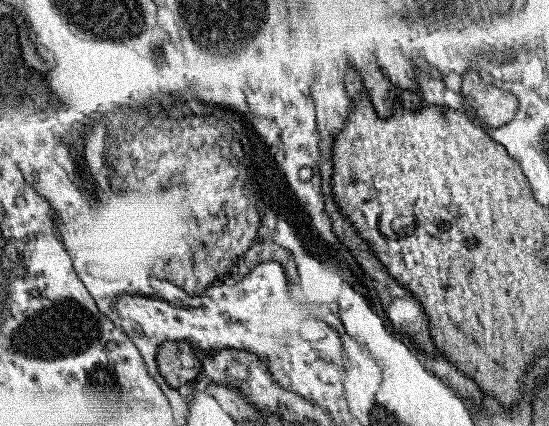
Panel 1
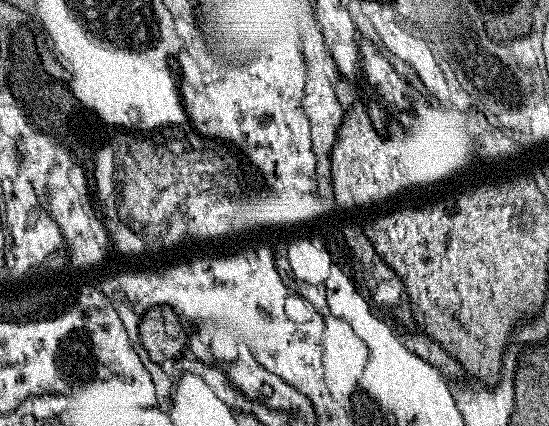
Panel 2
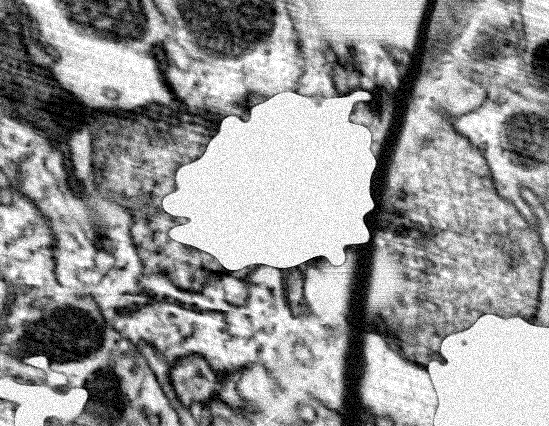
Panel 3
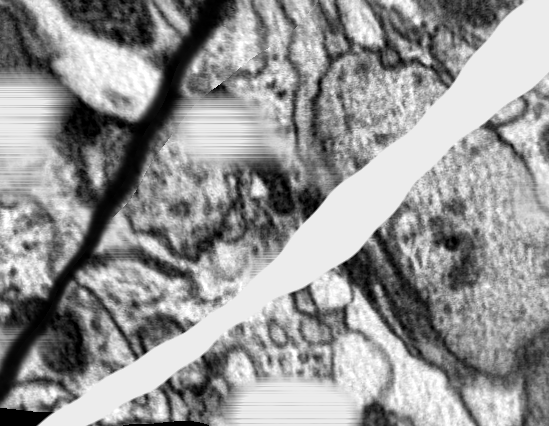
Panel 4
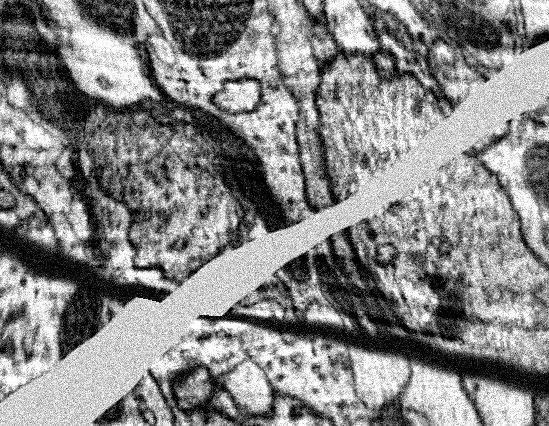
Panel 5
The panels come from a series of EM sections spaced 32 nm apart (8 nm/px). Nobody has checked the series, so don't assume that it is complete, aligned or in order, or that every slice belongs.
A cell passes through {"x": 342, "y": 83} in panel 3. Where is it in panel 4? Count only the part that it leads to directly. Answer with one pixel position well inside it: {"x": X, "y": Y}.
{"x": 338, "y": 45}

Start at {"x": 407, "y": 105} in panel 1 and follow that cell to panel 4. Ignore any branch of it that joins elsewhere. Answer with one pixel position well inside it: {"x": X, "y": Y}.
{"x": 389, "y": 58}

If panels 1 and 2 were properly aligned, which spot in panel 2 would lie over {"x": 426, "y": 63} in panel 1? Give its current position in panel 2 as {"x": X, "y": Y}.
{"x": 425, "y": 90}

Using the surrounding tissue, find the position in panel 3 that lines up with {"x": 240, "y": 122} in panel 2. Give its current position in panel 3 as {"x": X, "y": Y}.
{"x": 231, "y": 103}

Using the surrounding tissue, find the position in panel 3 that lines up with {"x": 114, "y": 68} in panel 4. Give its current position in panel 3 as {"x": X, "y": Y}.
{"x": 110, "y": 63}

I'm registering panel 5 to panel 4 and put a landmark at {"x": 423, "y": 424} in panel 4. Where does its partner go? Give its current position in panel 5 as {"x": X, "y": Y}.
{"x": 438, "y": 425}

